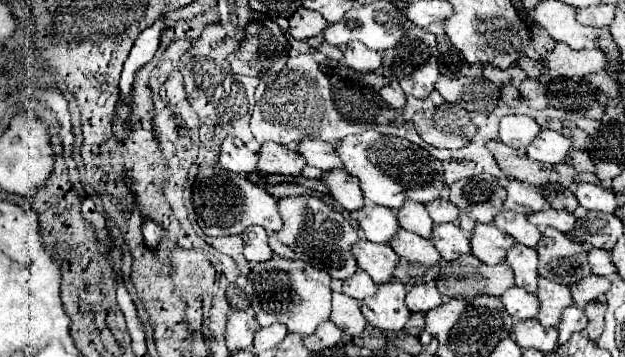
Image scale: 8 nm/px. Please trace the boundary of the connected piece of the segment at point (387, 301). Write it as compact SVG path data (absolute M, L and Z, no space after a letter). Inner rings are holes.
M389 282L377 286L377 294L369 300L361 300L361 312L365 320L379 330L403 330L411 312L405 306L405 286L401 282Z

